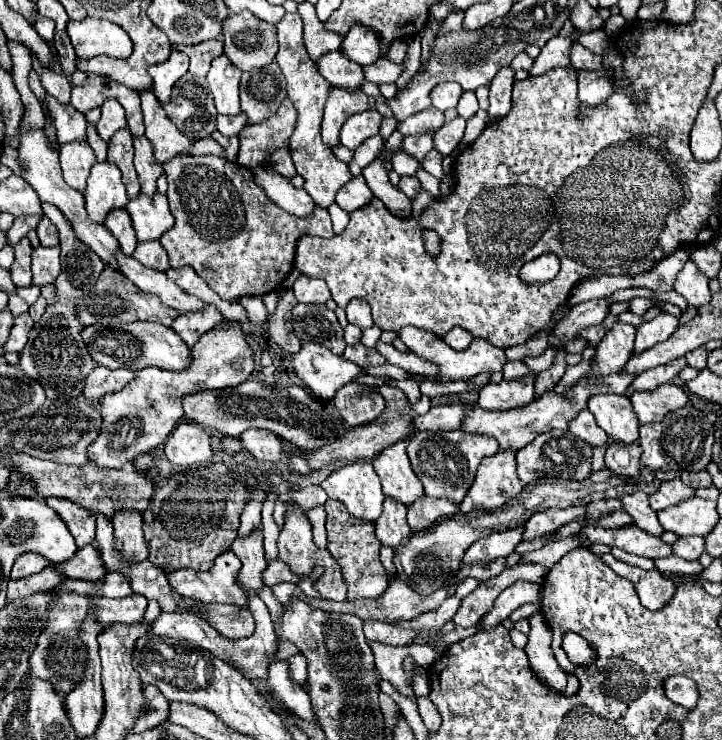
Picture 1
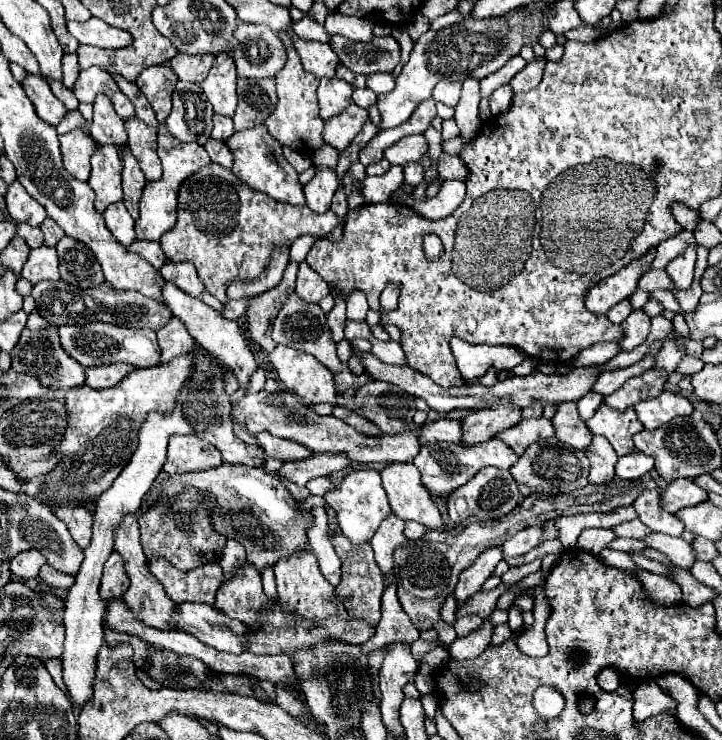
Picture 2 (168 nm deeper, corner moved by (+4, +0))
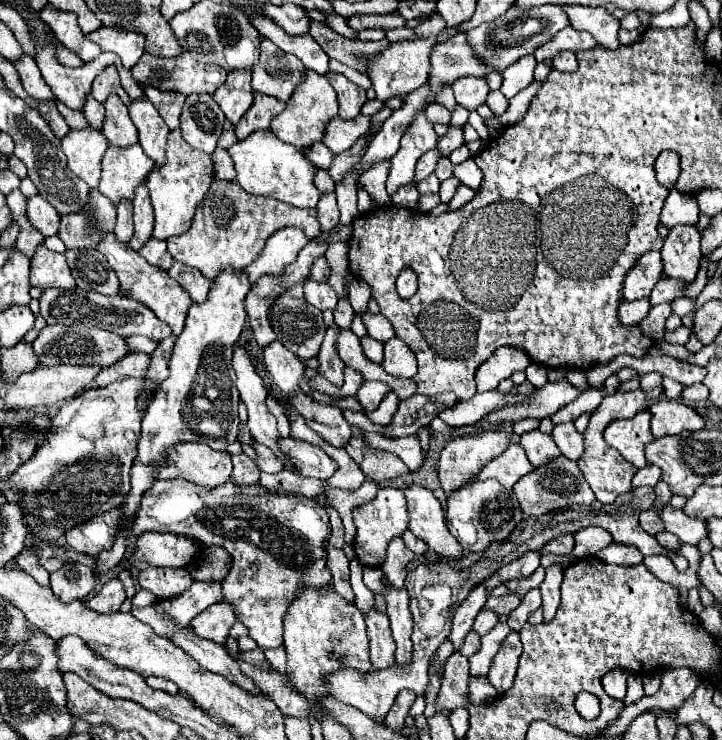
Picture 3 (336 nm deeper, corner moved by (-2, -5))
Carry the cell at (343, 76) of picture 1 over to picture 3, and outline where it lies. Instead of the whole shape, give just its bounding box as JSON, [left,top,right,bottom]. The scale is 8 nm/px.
[248,16,330,76]

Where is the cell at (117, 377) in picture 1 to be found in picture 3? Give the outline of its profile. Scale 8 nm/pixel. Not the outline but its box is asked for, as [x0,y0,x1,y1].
[94,352,150,386]

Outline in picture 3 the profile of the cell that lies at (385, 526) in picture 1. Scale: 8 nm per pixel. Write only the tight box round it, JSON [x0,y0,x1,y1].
[380,536,414,588]

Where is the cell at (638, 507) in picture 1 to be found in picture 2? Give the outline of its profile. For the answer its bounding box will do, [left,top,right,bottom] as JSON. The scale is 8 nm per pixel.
[634,489,684,537]

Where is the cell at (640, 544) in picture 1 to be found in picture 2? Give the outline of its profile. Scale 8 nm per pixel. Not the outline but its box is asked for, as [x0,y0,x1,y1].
[644,533,696,569]

